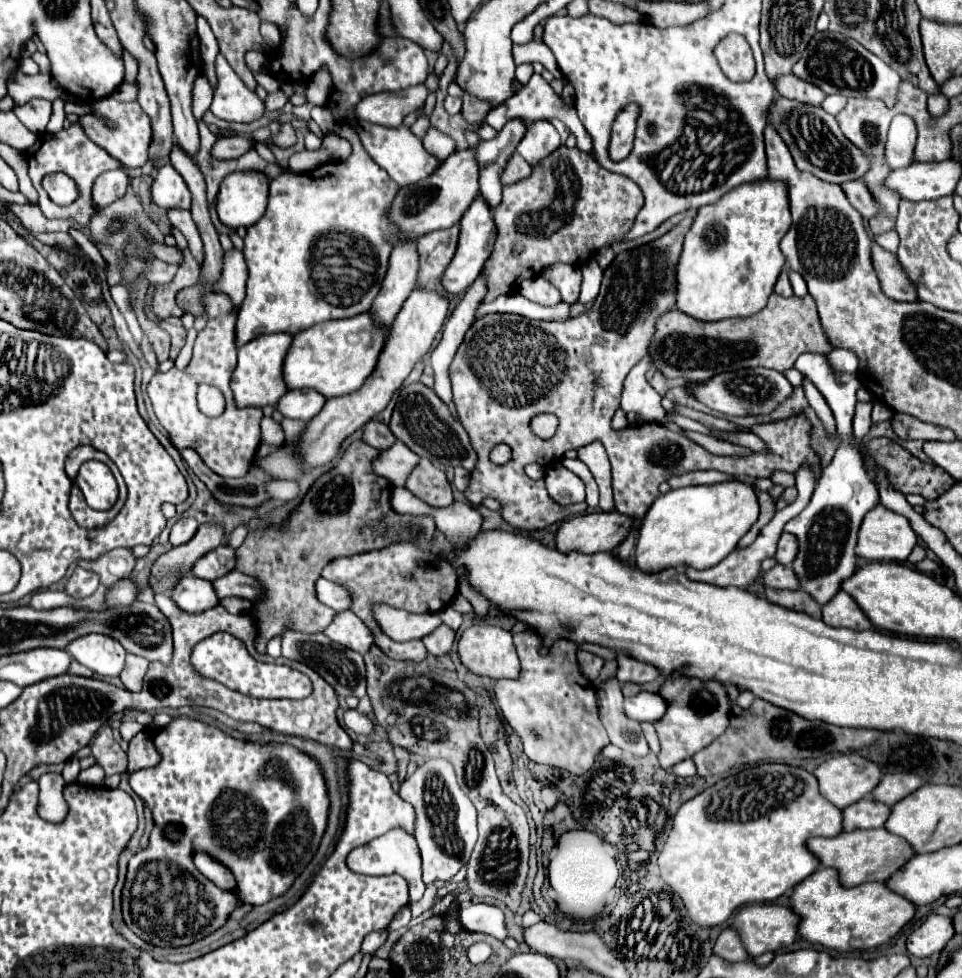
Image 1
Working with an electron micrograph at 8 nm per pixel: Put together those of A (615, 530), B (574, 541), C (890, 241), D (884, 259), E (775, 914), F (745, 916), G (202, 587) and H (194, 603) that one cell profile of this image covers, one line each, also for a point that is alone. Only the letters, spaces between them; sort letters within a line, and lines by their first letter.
A B
C
D
E F
G H

